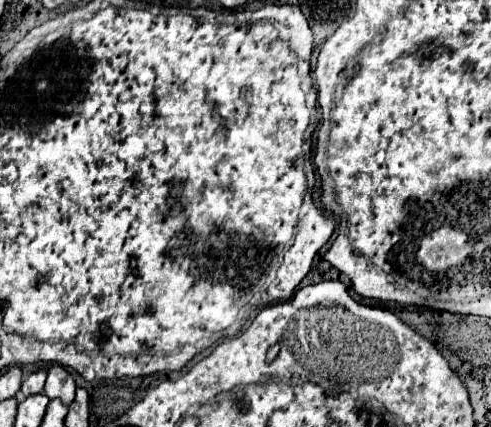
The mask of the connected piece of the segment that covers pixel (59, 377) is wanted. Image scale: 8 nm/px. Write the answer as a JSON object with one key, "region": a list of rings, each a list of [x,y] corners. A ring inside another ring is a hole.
{"region":[[[53,365],[49,369],[47,383],[45,383],[45,395],[49,399],[59,397],[65,405],[69,405],[73,401],[73,397],[75,397],[75,387],[77,387],[75,379],[61,365]]]}

